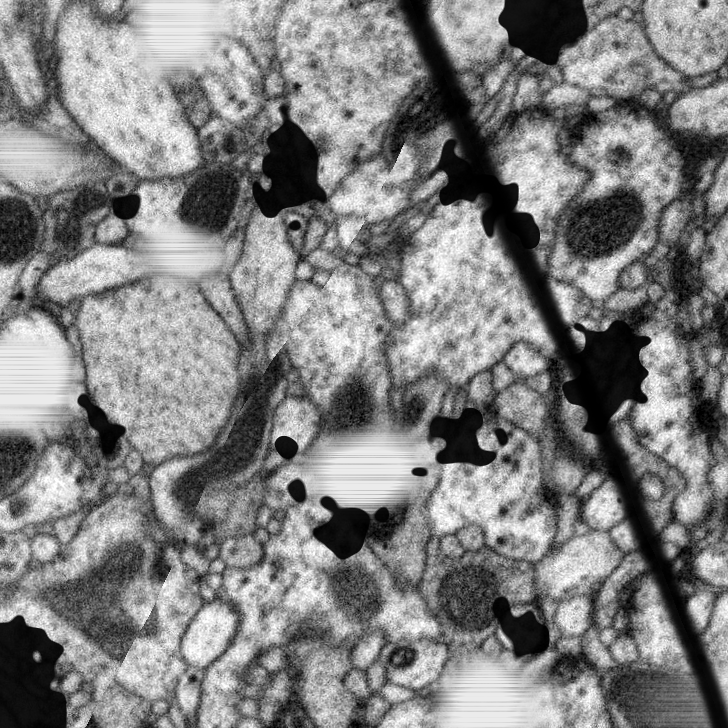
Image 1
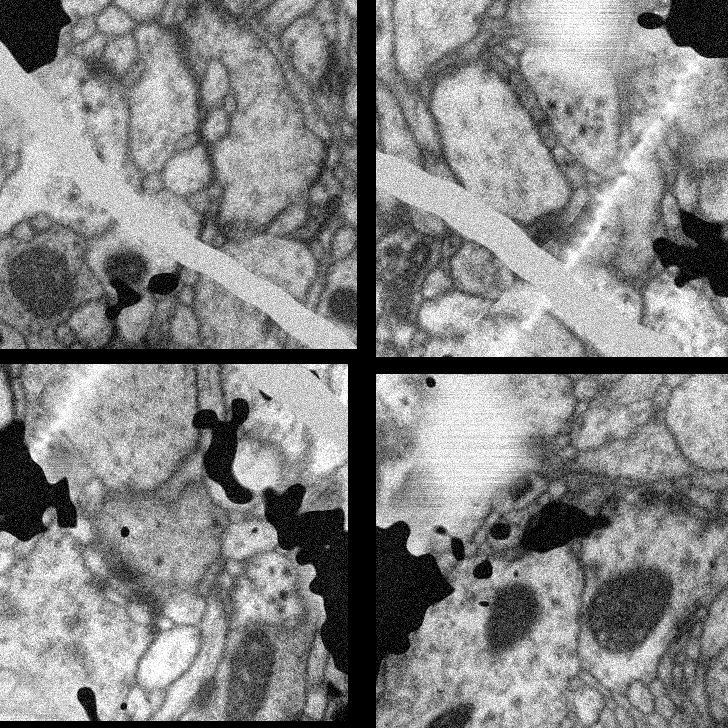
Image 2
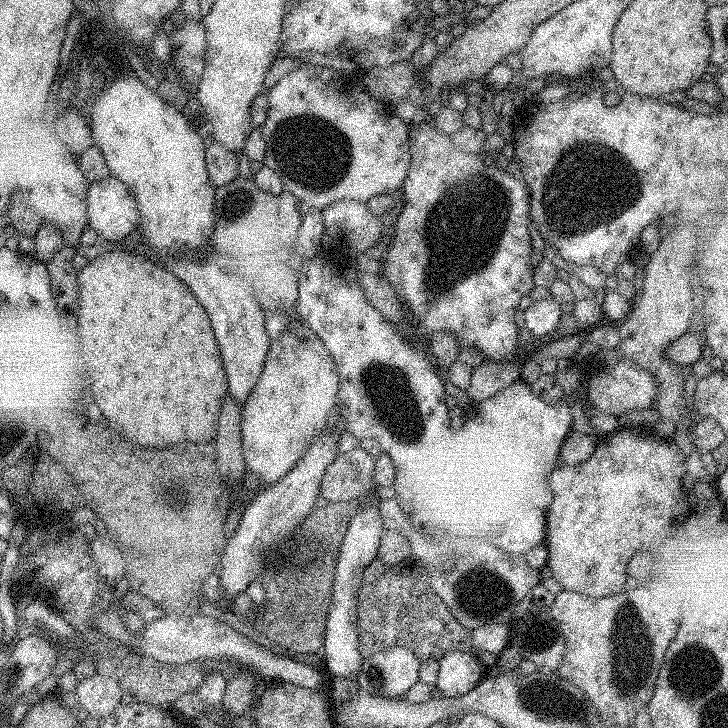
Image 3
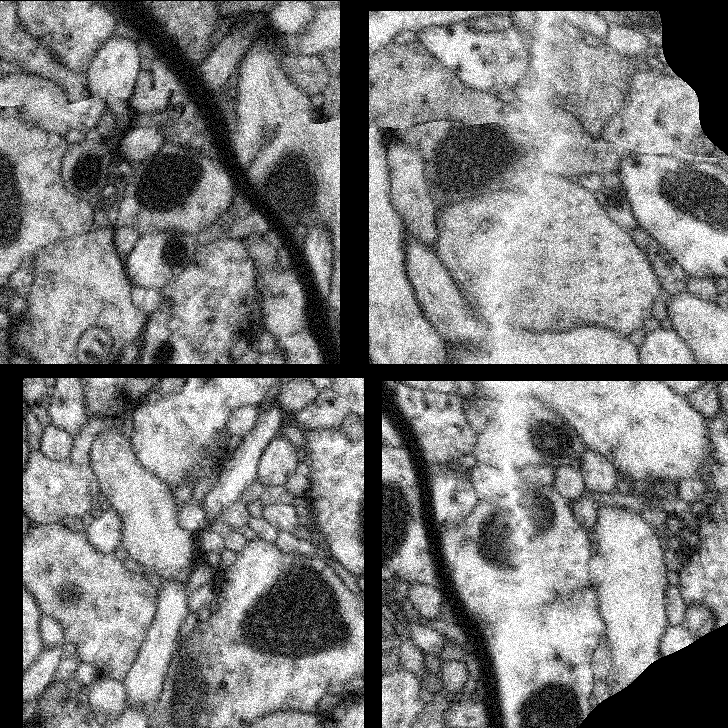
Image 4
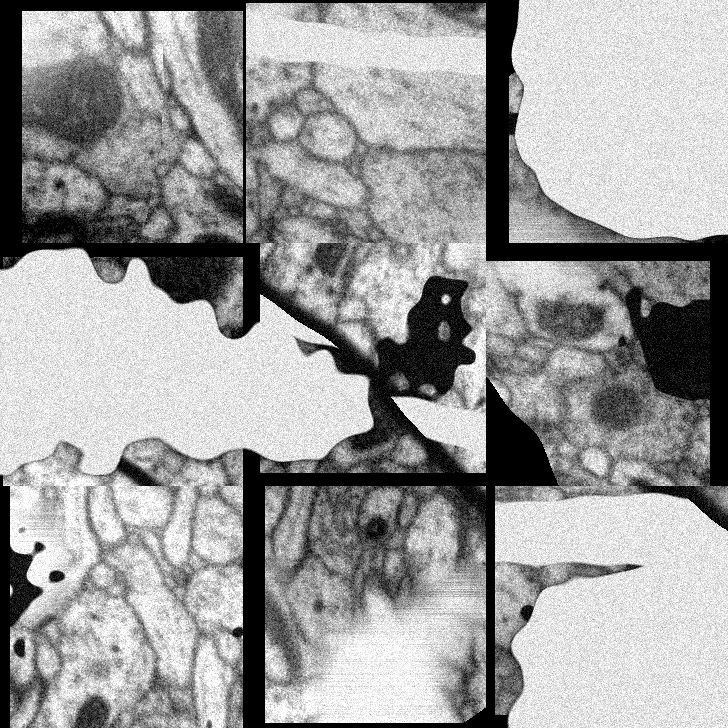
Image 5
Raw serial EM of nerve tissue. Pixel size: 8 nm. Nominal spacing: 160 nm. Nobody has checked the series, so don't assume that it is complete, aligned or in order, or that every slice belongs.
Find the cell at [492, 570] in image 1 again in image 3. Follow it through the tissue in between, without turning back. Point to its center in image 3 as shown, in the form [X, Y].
[399, 610]

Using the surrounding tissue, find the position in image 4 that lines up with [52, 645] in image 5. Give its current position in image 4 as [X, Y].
[247, 444]

